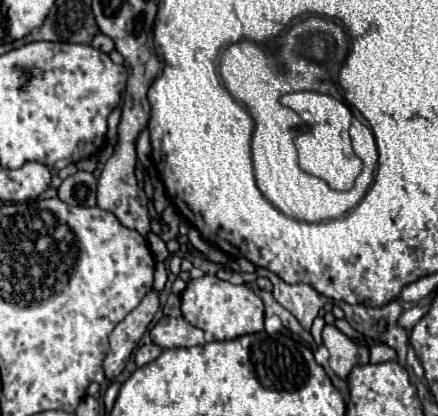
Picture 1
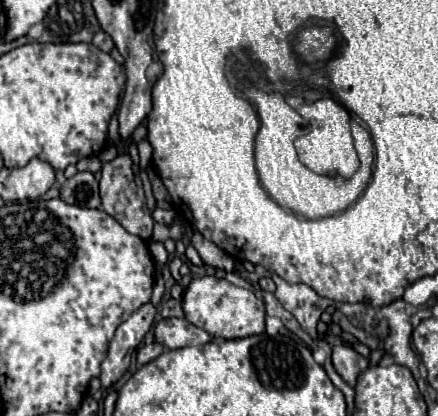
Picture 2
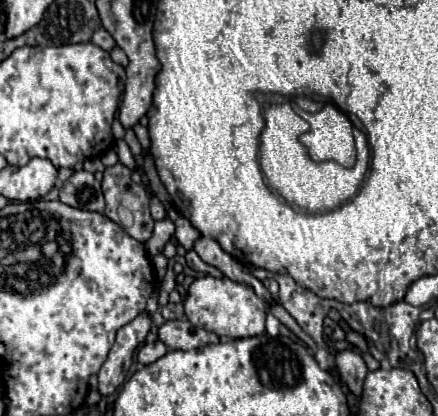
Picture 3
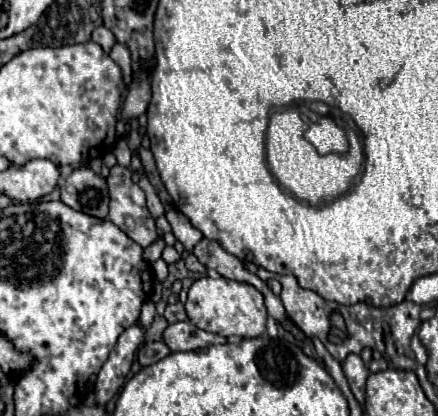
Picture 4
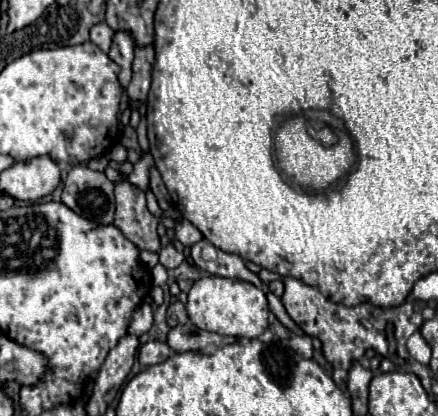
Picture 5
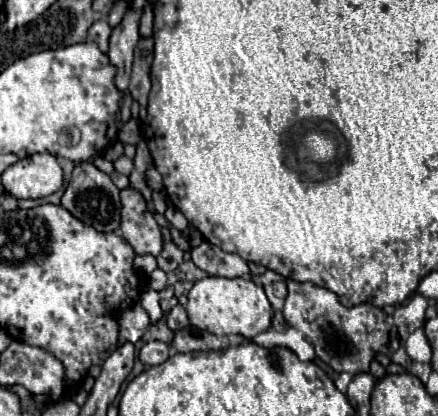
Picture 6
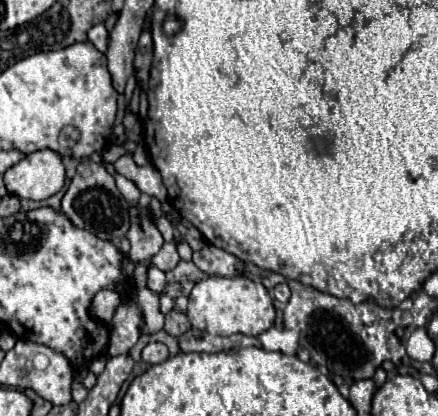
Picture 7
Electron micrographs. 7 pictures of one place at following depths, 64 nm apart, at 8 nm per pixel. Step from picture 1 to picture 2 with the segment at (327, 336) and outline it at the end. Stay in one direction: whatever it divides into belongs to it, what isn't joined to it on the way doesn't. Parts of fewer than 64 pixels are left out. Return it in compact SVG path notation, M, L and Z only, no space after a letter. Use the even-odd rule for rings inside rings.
M328 336L328 342L332 346L332 362L336 372L342 376L346 384L354 388L358 382L358 376L368 368L368 360L358 352L354 352L352 348L342 346L342 342L336 336Z

